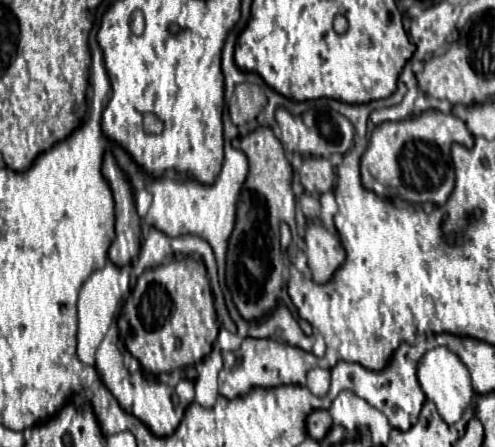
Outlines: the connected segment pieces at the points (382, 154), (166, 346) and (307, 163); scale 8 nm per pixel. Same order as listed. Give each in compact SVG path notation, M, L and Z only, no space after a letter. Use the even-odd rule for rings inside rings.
M426 110L416 118L384 122L372 132L370 144L362 156L362 184L380 198L398 196L408 202L444 204L454 188L454 166L450 160L450 146L454 142L468 148L474 146L474 136L454 114Z
M178 260L144 270L126 300L118 328L128 352L152 376L170 374L204 360L218 338L216 310L204 264Z
M304 158L300 182L310 196L322 196L334 188L334 168L326 158Z

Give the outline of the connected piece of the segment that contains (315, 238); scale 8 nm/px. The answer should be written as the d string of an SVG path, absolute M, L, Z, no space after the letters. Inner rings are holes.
M310 220L306 228L306 256L314 282L326 284L344 264L346 254L336 234L330 234L320 220Z

